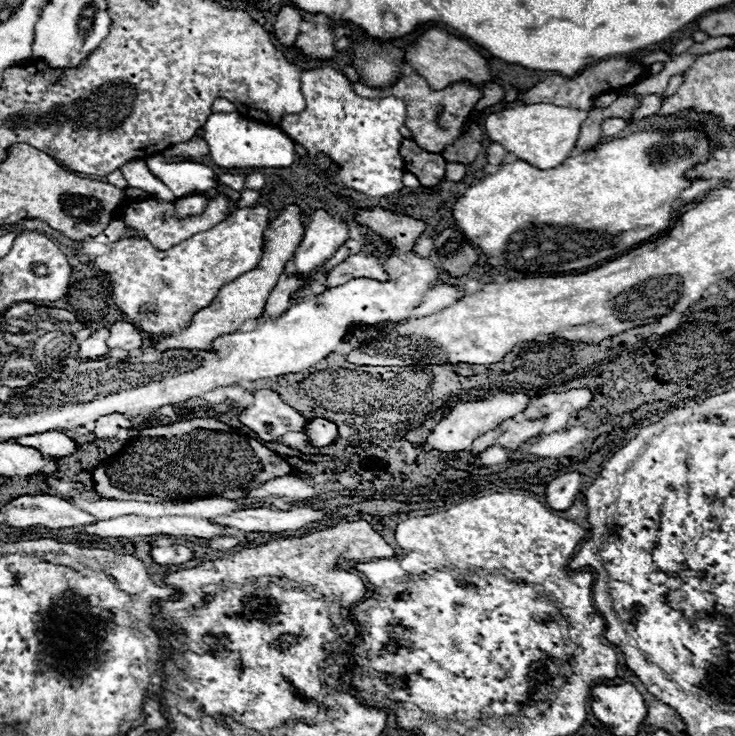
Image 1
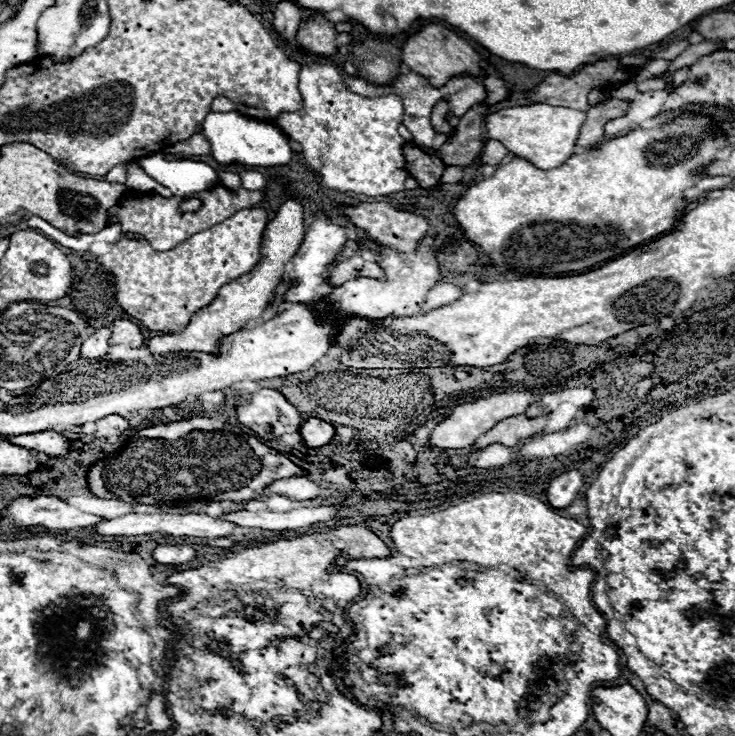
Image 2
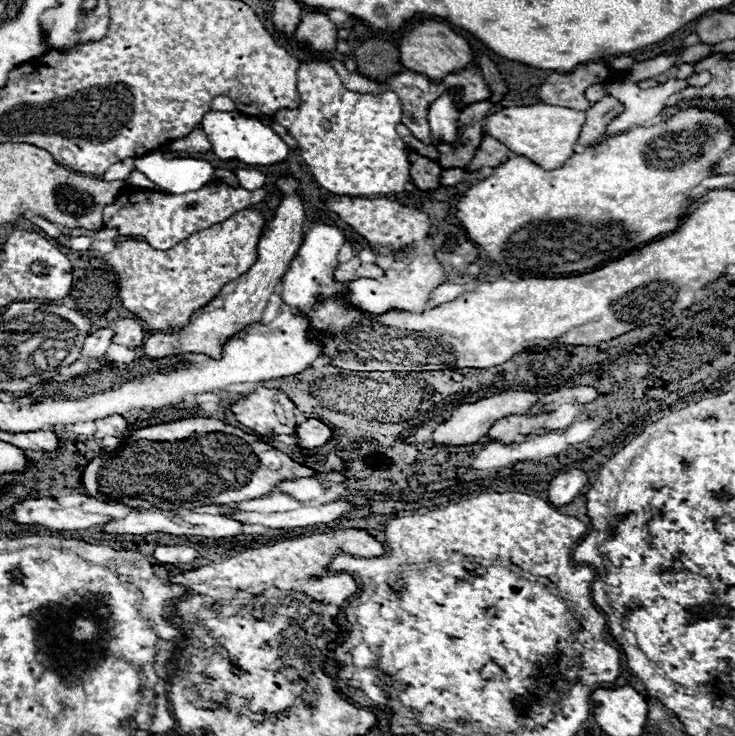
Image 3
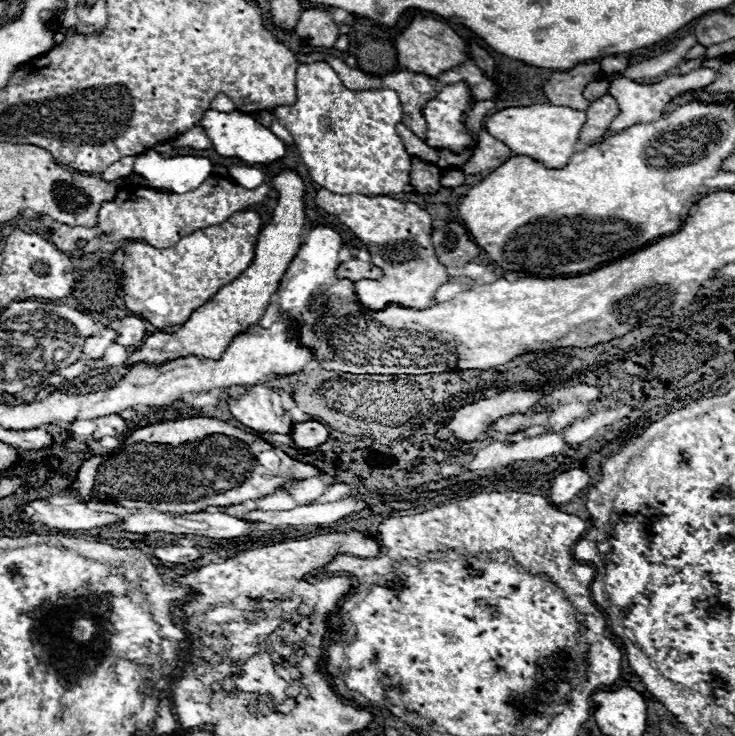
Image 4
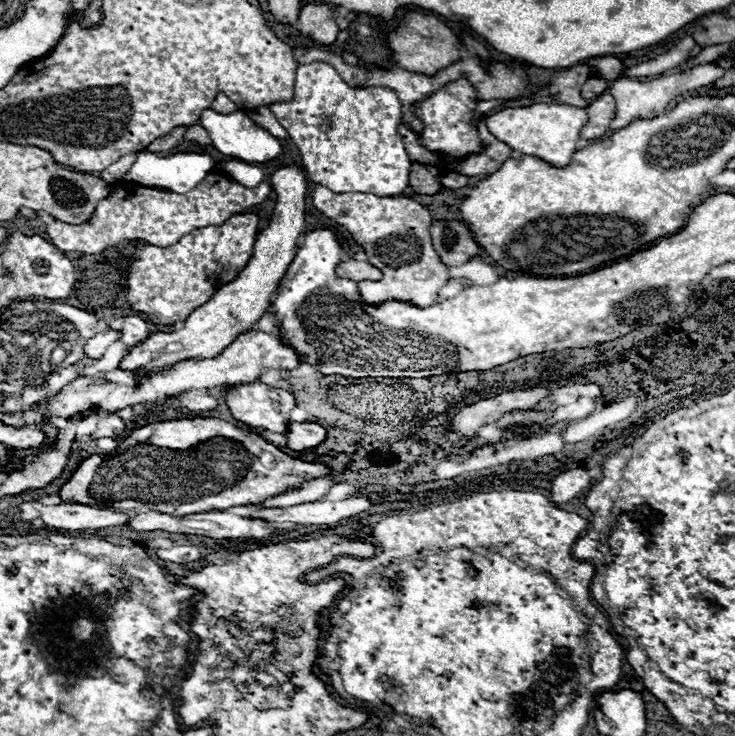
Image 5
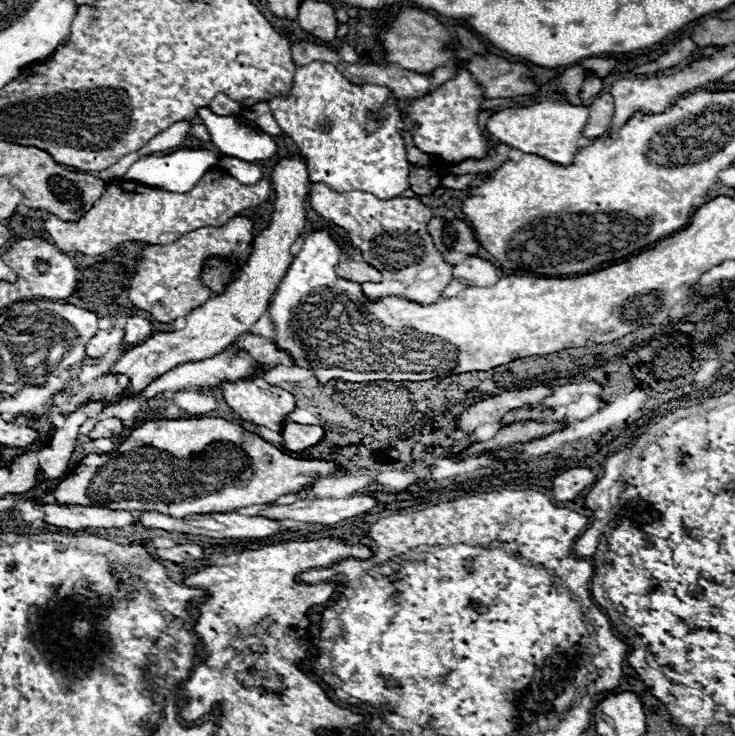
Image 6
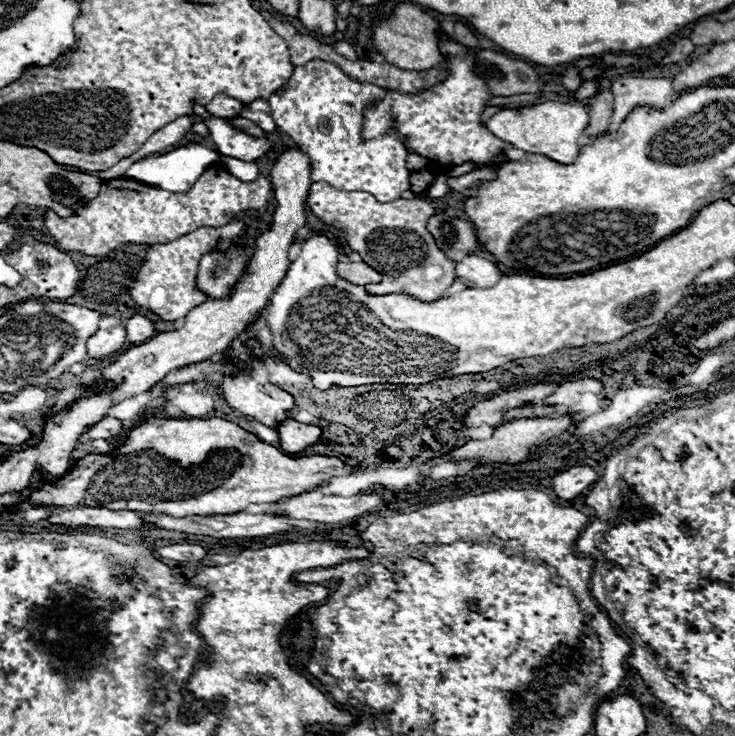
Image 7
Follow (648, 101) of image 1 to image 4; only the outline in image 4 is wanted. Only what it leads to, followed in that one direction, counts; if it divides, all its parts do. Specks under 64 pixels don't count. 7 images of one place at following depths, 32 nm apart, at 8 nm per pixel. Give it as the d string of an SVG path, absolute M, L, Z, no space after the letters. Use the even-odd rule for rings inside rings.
M700 66L700 68L696 68L696 70L692 70L692 72L684 74L684 76L680 76L680 74L678 74L678 76L668 76L668 78L664 78L664 80L660 80L660 82L646 84L646 86L644 86L644 84L638 84L638 82L632 82L632 80L628 80L628 78L618 78L618 80L610 82L608 94L612 94L612 96L616 98L618 108L620 108L620 114L618 114L618 116L612 120L612 124L610 124L610 132L624 130L624 128L632 126L632 124L636 124L636 122L650 122L650 120L660 118L662 112L664 112L664 106L668 104L670 98L674 98L674 96L678 96L678 94L682 94L682 92L686 92L686 90L704 88L704 86L708 86L710 82L714 82L716 78L718 78L718 72L714 72L712 68Z

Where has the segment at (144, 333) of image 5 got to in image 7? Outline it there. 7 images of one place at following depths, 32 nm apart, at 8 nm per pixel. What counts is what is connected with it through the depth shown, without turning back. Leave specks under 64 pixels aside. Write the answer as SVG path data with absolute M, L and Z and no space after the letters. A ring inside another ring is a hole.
M136 314L136 316L126 320L126 332L128 332L128 340L132 344L146 342L154 336L154 322L148 316Z

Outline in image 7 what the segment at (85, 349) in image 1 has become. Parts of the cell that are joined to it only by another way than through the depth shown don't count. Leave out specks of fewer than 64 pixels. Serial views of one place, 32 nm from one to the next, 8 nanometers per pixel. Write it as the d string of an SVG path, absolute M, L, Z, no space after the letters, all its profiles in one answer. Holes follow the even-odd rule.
M122 324L108 328L108 330L98 330L88 338L88 354L94 358L108 356L112 352L118 352L126 344L126 328Z

